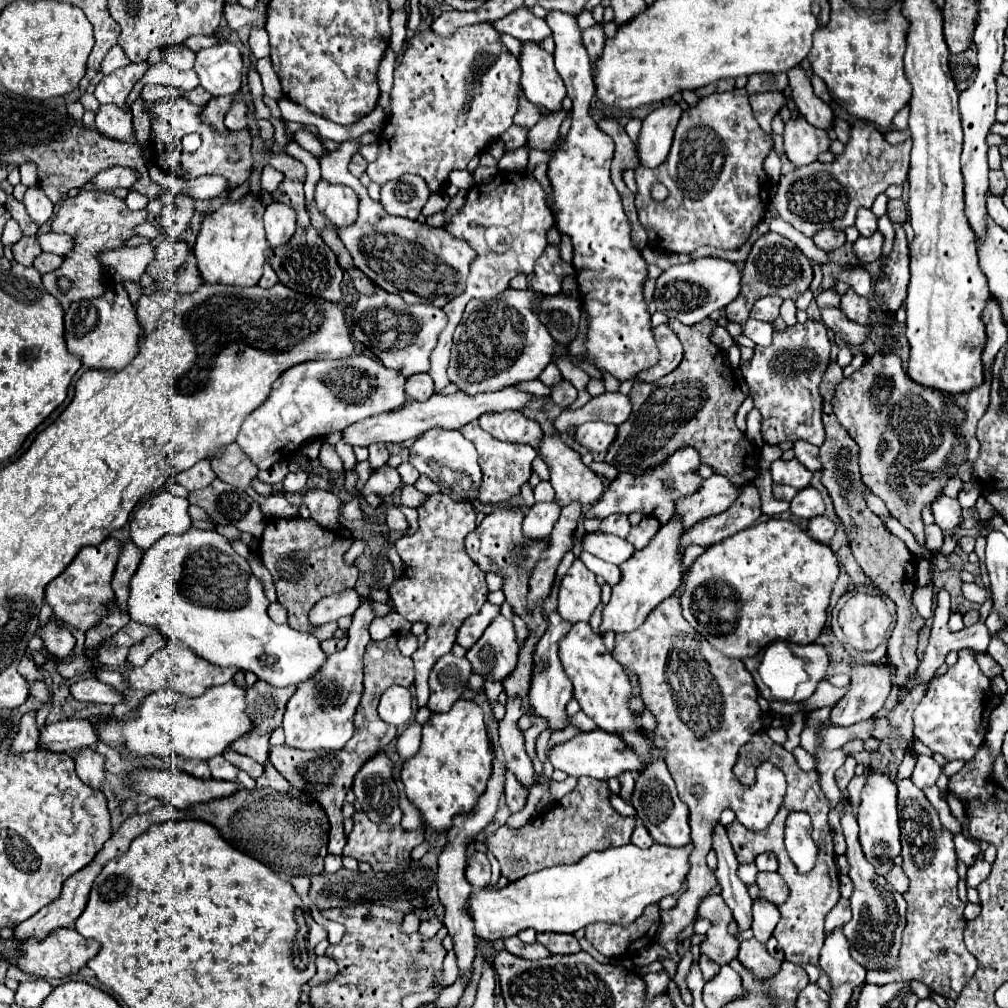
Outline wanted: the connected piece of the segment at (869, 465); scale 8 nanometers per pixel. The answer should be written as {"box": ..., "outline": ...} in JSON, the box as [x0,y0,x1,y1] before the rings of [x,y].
{"box":[834,353,990,549],"outline":[[[876,353],[860,371],[836,387],[834,413],[860,445],[860,471],[868,489],[880,497],[890,513],[912,531],[922,549],[926,549],[922,509],[930,507],[942,495],[950,477],[960,475],[962,483],[976,483],[974,461],[980,455],[976,423],[988,407],[990,377],[980,389],[962,395],[924,389],[902,371],[896,353]]]}

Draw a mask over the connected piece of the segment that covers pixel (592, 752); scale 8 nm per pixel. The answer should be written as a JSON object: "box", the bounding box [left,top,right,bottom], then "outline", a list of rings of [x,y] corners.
{"box":[548,729,640,779],"outline":[[[602,729],[590,731],[590,733],[578,733],[570,741],[558,743],[548,751],[548,761],[554,765],[554,769],[560,769],[572,777],[594,777],[594,779],[610,779],[620,775],[622,771],[638,771],[640,759],[634,755],[634,751],[616,735],[606,733]]]}

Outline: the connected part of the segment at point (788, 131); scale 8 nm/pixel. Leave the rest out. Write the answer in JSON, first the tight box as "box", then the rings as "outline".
{"box":[784,117,832,167],"outline":[[[792,117],[784,129],[784,151],[794,167],[818,161],[818,155],[830,149],[832,139],[824,129],[810,125],[806,119]]]}

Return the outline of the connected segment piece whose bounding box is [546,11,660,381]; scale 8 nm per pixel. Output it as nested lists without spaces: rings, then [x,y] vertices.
[[[548,11],[546,23],[556,43],[556,69],[574,103],[574,121],[566,141],[548,163],[548,179],[554,189],[552,213],[558,231],[570,235],[574,245],[572,265],[576,269],[580,301],[590,321],[586,357],[596,367],[610,371],[618,381],[626,381],[650,369],[660,359],[652,337],[650,313],[642,297],[648,265],[630,241],[630,223],[622,209],[620,195],[610,181],[614,141],[602,133],[588,115],[596,89],[592,85],[590,57],[582,43],[582,29],[576,17],[564,11]]]

